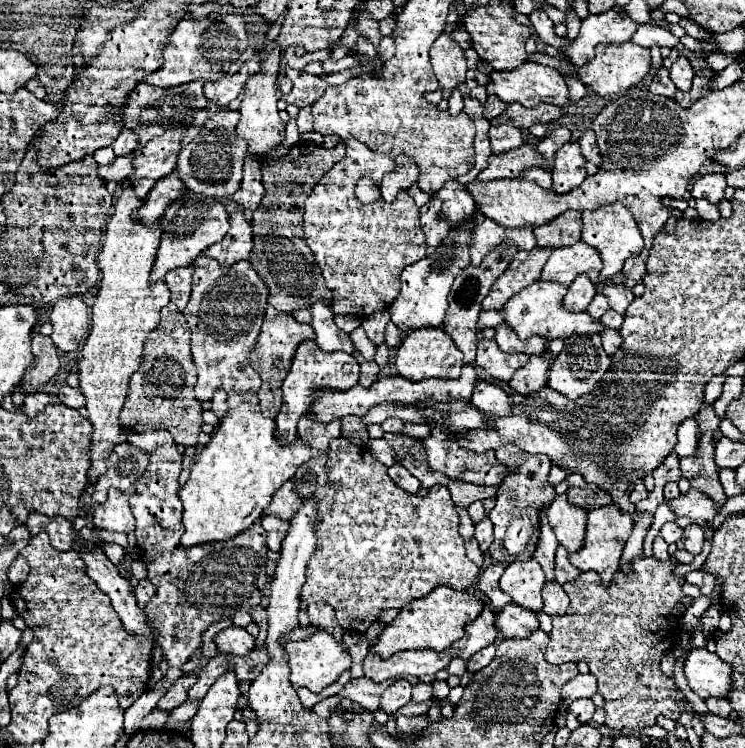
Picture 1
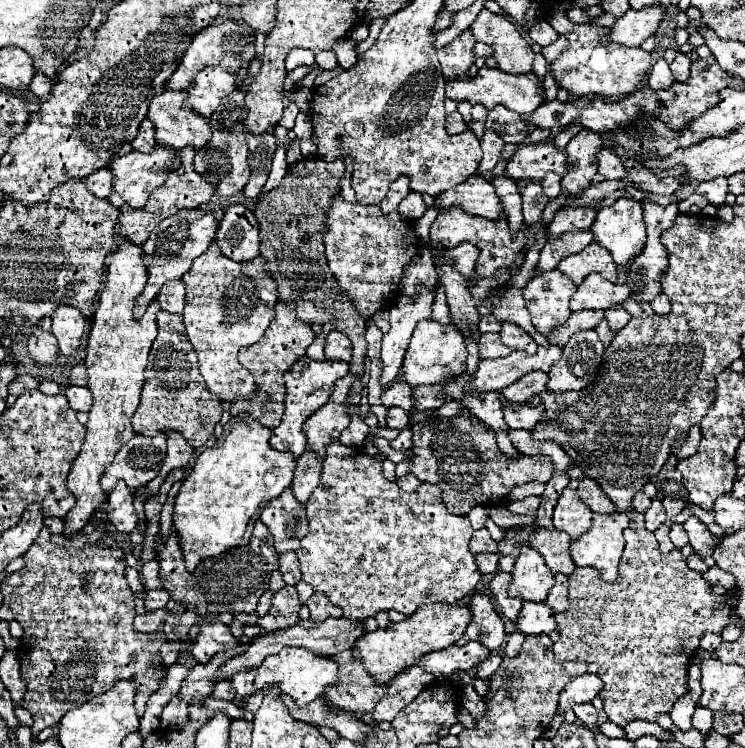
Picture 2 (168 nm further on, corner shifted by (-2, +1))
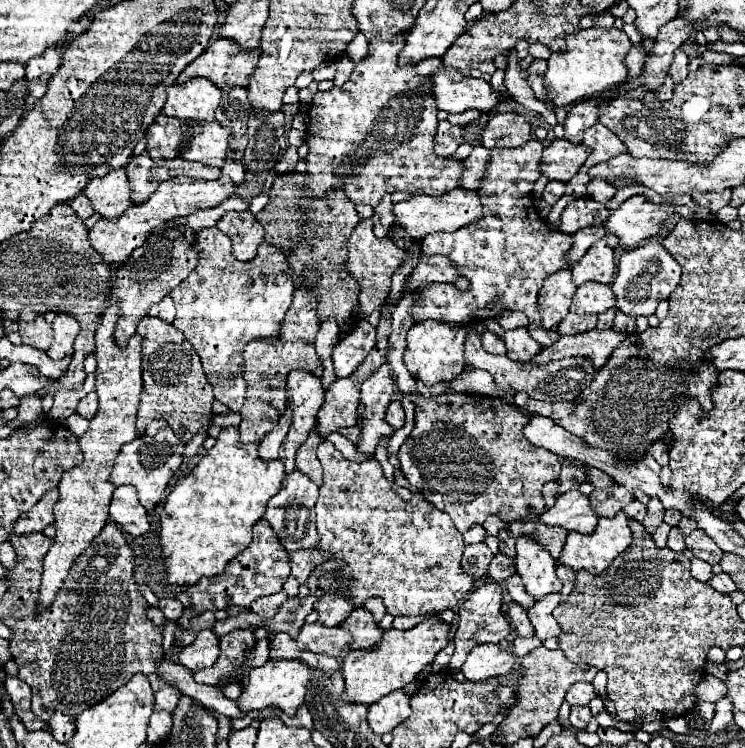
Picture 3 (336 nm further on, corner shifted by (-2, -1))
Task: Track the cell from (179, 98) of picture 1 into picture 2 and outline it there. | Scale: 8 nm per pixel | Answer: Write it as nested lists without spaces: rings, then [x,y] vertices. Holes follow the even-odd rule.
[[[166,90],[160,96],[154,96],[148,118],[156,128],[156,142],[166,144],[174,150],[182,148],[202,148],[210,142],[210,120],[196,116],[182,108],[186,92]]]

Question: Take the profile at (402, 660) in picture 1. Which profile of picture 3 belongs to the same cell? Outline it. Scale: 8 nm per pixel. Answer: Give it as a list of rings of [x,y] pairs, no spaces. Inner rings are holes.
[[[480,644],[468,654],[462,664],[462,672],[468,680],[480,682],[492,676],[508,674],[516,664],[518,660],[508,650],[502,650],[496,644]]]

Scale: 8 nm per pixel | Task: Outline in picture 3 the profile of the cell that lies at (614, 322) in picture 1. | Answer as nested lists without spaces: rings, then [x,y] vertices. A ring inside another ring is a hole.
[[[616,312],[616,318],[614,318],[614,328],[616,330],[620,330],[620,332],[634,332],[636,330],[636,326],[634,326],[634,318],[630,318],[630,316],[626,316],[624,312]]]

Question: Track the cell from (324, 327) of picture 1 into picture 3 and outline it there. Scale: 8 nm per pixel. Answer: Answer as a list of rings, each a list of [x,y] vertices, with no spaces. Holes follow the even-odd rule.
[[[361,319],[354,334],[350,332],[334,346],[332,362],[338,378],[346,378],[348,374],[352,374],[354,368],[368,356],[368,352],[376,344],[374,336],[376,336],[376,328],[372,327],[366,319]]]

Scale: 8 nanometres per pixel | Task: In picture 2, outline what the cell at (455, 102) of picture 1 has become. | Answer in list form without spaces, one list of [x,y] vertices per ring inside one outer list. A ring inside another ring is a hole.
[[[454,112],[454,114],[448,114],[446,116],[446,130],[450,134],[460,134],[460,132],[466,130],[466,122],[462,120],[460,112]]]

